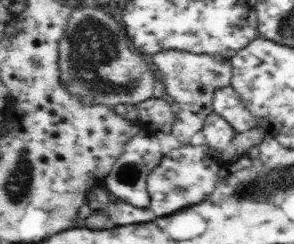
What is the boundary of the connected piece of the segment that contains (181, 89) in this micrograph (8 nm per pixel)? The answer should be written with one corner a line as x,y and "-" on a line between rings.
163,50
151,55
151,62
159,72
159,80
165,92
177,102
179,112
172,126
172,134
180,142
189,142
194,134
202,130
204,120
213,113
212,100
216,89
230,86
232,77
231,58
217,58
208,54
193,54
179,50

